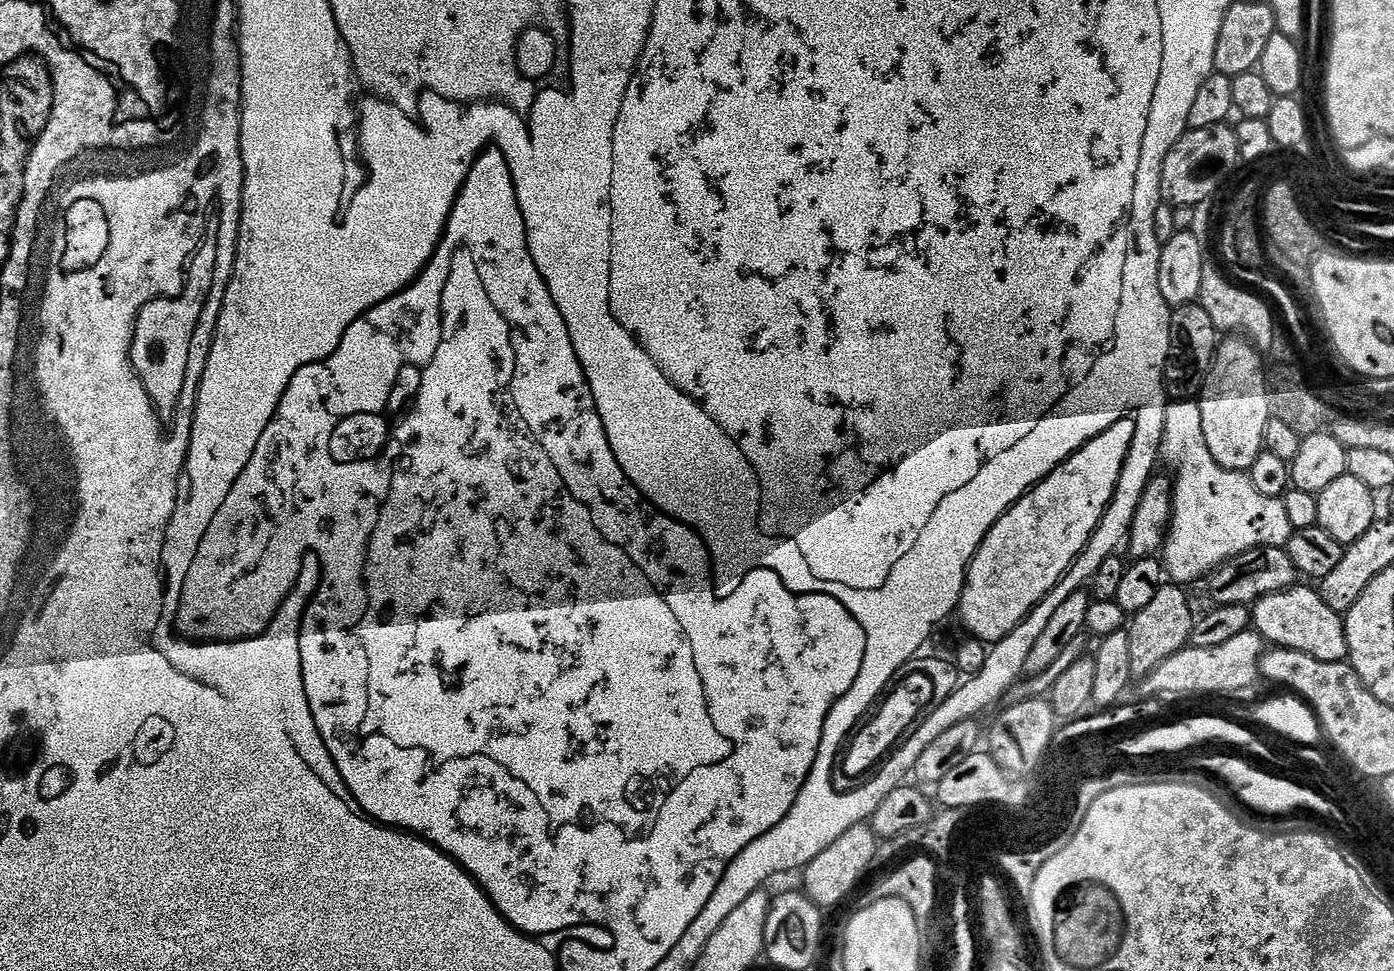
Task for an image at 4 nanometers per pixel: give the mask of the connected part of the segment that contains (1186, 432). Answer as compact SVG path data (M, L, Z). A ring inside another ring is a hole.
M1196 400L1169 403L1162 430L1160 460L1169 468L1172 481L1172 517L1170 531L1162 549L1162 567L1169 581L1188 586L1191 580L1205 577L1226 563L1231 556L1255 548L1284 548L1293 534L1286 506L1281 498L1266 498L1254 490L1254 482L1243 472L1227 472L1210 458L1210 450L1202 438L1202 410Z

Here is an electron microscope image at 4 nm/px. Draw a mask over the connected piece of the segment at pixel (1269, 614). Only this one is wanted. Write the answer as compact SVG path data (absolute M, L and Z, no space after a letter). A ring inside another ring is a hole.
M1293 586L1273 596L1263 596L1251 609L1255 631L1269 645L1277 648L1298 650L1318 658L1322 662L1344 662L1348 660L1348 643L1344 629L1344 616L1330 610L1315 587Z

